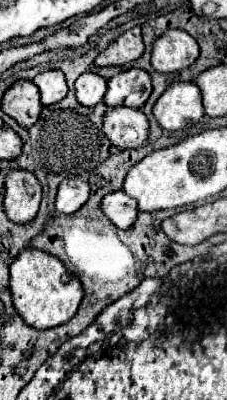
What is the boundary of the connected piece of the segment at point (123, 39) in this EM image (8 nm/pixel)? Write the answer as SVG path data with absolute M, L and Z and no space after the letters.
M135 26L123 36L119 36L115 42L111 42L95 60L95 66L123 66L127 62L137 60L143 54L143 38L141 28Z

